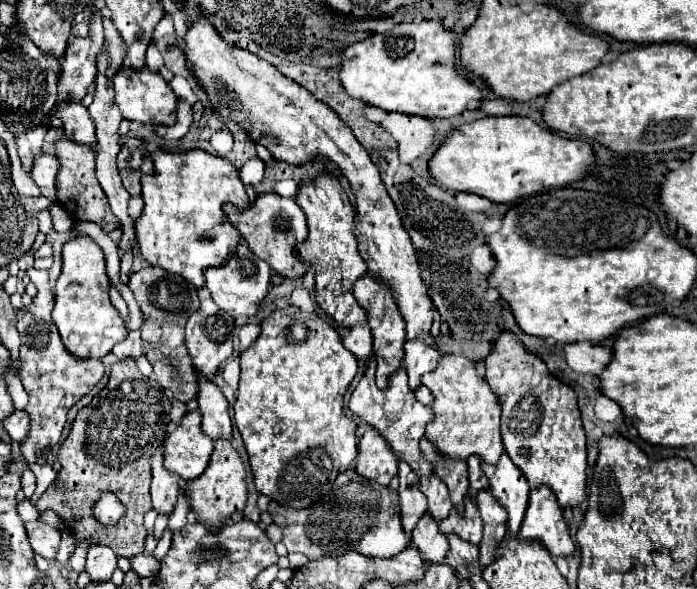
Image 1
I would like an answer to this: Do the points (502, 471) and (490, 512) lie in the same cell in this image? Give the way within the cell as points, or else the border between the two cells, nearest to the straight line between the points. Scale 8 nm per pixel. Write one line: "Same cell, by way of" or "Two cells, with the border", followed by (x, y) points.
Two cells, with the border (490, 489), (490, 493), (494, 496), (494, 501), (497, 501), (498, 505), (501, 505), (502, 509), (506, 510), (506, 539)

